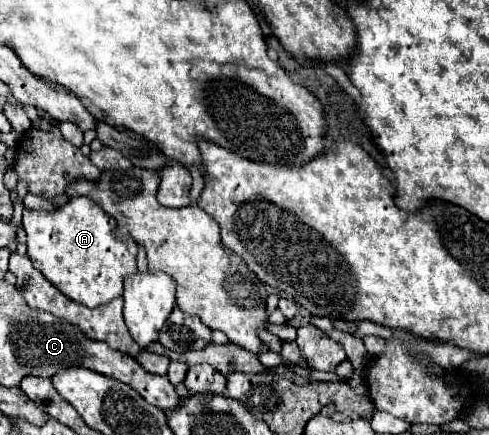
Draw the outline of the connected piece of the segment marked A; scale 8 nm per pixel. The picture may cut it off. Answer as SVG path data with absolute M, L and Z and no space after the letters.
M87 197L69 199L63 207L55 209L55 211L29 211L29 209L25 209L25 211L23 211L23 229L25 229L25 233L27 233L27 255L31 257L33 267L39 269L39 271L45 275L47 281L51 281L53 285L57 285L57 289L59 289L63 295L67 295L69 299L73 299L73 301L77 301L77 303L83 303L83 305L87 305L87 307L99 307L99 305L109 303L109 301L115 299L115 297L121 297L121 293L123 293L123 281L125 281L131 273L137 273L137 249L139 249L137 243L135 243L133 239L129 239L129 237L119 237L119 235L117 235L115 221L113 221L111 217L107 217L107 215L103 213L103 209L99 209L99 205L95 205L95 203L93 203L91 199L87 199Z

